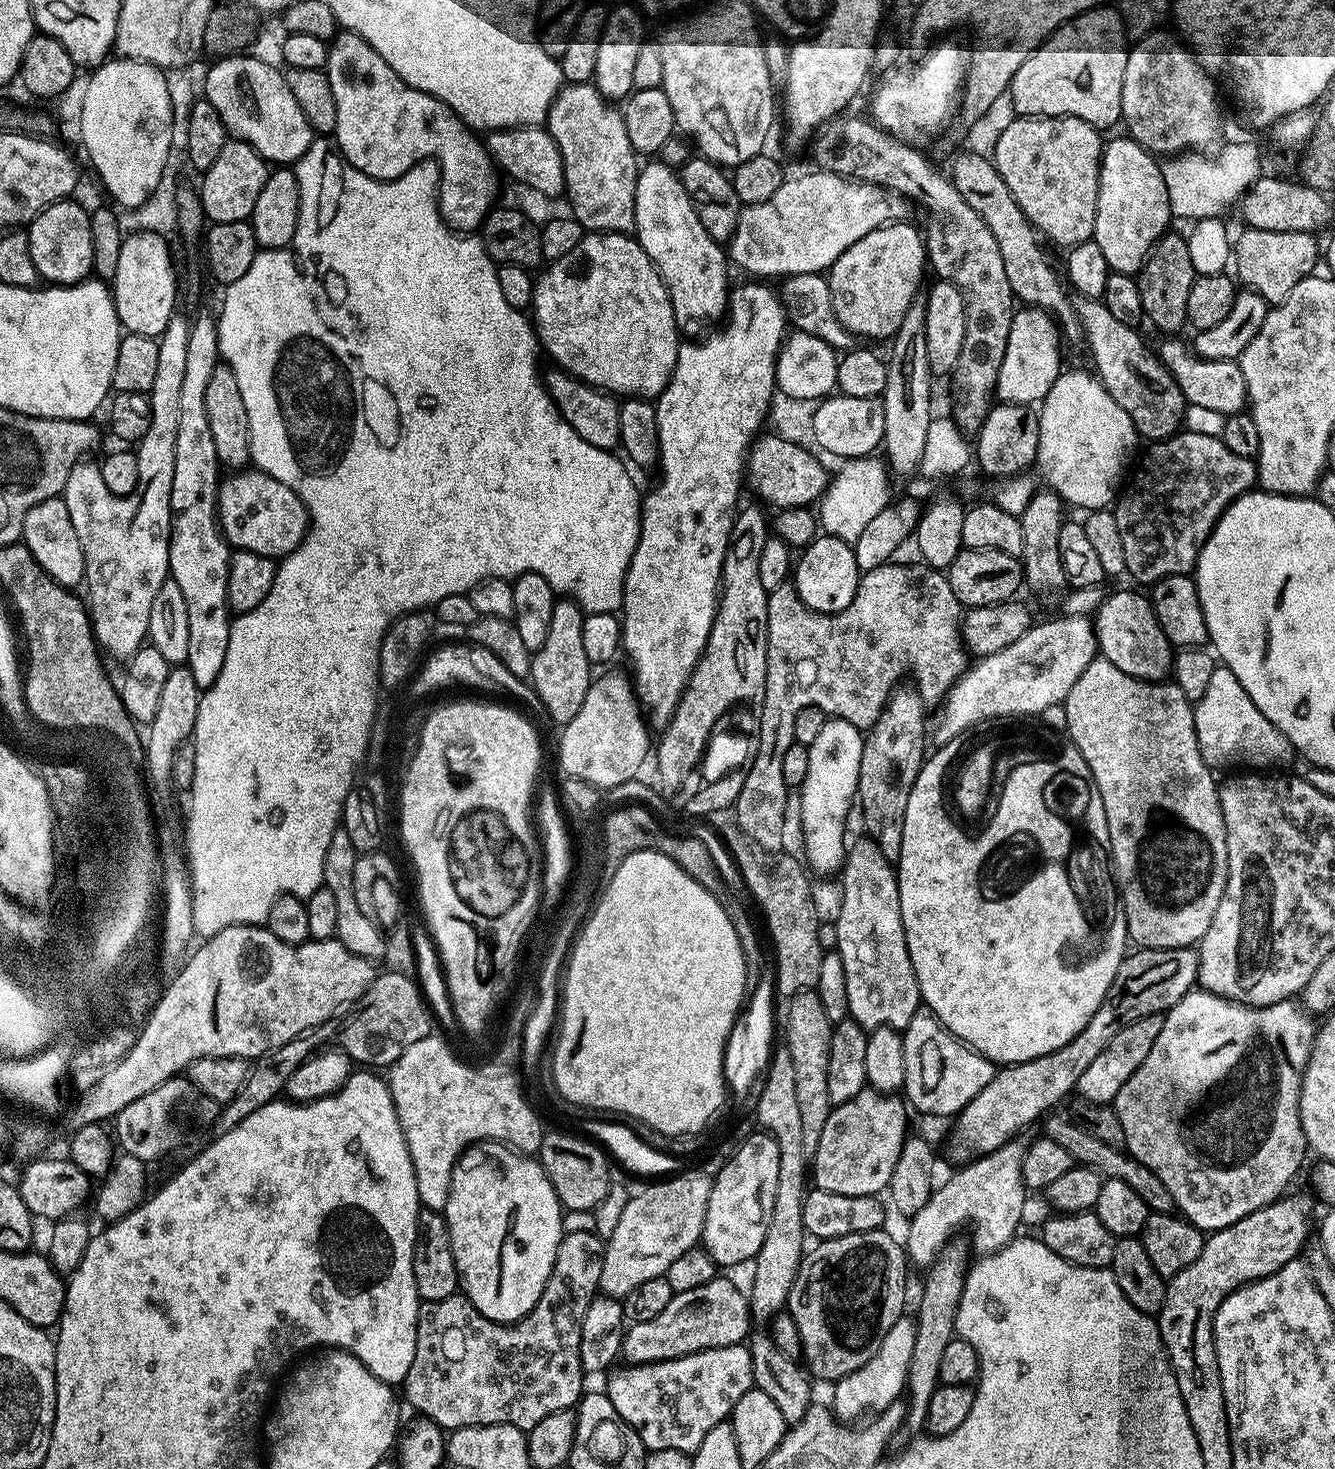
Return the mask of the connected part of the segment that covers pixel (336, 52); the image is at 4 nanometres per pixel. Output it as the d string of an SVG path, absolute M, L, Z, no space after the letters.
M337 31L336 37L328 44L326 71L334 90L334 102L338 105L334 143L340 155L362 170L362 174L375 180L397 180L419 160L435 160L440 165L440 216L453 232L475 233L497 203L496 191L501 180L496 161L489 154L485 141L481 137L479 140L476 137L479 135L461 120L453 108L446 106L446 102L411 88L386 64L386 58L382 58L382 54L378 54L378 50L358 34Z

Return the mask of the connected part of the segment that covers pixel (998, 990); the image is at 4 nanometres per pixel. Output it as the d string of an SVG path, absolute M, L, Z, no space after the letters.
M1032 718L983 720L935 750L933 756L931 753L924 760L910 790L903 823L902 854L895 865L906 950L914 966L920 999L923 1007L930 1009L957 1040L981 1052L993 1064L1030 1062L1066 1046L1066 1042L1094 1018L1094 1010L1102 1006L1102 998L1106 998L1106 990L1110 990L1110 982L1114 982L1114 974L1118 974L1118 966L1124 961L1130 944L1124 909L1120 907L1112 875L1108 850L1110 830L1106 826L1106 810L1102 810L1102 794L1098 794L1086 758L1082 758L1067 735Z

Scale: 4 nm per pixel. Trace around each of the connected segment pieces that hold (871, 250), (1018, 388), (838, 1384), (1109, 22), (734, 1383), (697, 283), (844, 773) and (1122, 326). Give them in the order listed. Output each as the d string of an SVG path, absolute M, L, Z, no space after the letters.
M908 222L884 224L878 230L870 230L866 238L858 238L850 250L846 250L834 262L827 273L830 294L834 298L834 314L838 314L838 322L846 326L853 337L869 336L872 340L884 340L896 335L898 326L902 326L902 318L906 318L906 310L917 299L920 279L926 272L926 249L921 229L911 228Z
M1027 306L1013 311L1010 338L1006 338L1006 352L996 378L995 399L1006 404L1039 405L1062 373L1060 340L1057 321L1049 313Z
M905 1314L886 1330L886 1338L882 1338L882 1346L878 1346L878 1354L866 1362L866 1366L858 1366L854 1374L846 1374L846 1378L835 1381L831 1385L832 1415L841 1422L860 1422L873 1414L880 1413L891 1403L899 1401L905 1395L908 1386L910 1358L914 1354L914 1334L916 1321L911 1315Z
M1101 6L1099 8L1091 8L1089 12L1082 12L1069 20L1067 24L1063 24L1061 28L1057 28L1043 44L1030 54L1030 58L1026 58L1026 62L1022 62L1022 66L1018 66L1018 74L1014 74L1012 79L1012 87L1010 89L1010 97L1012 96L1012 108L1017 117L1023 118L1026 116L1073 116L1074 118L1082 118L1082 122L1090 122L1090 126L1107 130L1114 124L1121 123L1120 107L1122 106L1122 80L1126 69L1126 58L1128 57L1129 45L1126 41L1126 29L1123 20L1120 19L1120 13L1115 7L1107 8Z
M747 1343L698 1350L682 1358L653 1364L623 1367L617 1367L607 1377L606 1394L610 1402L614 1402L614 1410L634 1426L648 1452L696 1452L707 1432L714 1430L718 1422L729 1419L738 1398L754 1386Z
M663 162L645 164L648 165L636 173L634 239L646 250L668 287L677 325L685 326L691 320L716 320L719 316L721 319L728 311L730 295L725 249L706 234L677 169Z
M835 718L825 719L818 738L808 745L810 766L806 778L800 783L800 828L808 832L812 828L812 816L836 816L836 824L844 828L848 824L847 812L854 808L859 786L859 766L865 733L850 722Z
M1076 296L1072 300L1072 309L1080 324L1082 340L1088 343L1095 375L1104 384L1110 397L1126 410L1137 433L1143 439L1145 436L1148 442L1175 436L1184 419L1186 401L1159 355L1144 345L1137 329L1126 326L1126 322L1118 322L1118 318L1106 310L1103 299Z

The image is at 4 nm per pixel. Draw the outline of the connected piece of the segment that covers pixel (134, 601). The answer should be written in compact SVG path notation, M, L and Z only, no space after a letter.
M81 459L70 470L62 499L70 510L74 534L82 542L84 579L88 584L87 603L92 617L92 633L105 653L127 661L145 643L150 622L150 606L164 580L169 579L168 555L172 537L172 511L168 480L160 480L160 512L140 512L136 500L115 496L102 482L99 463Z

